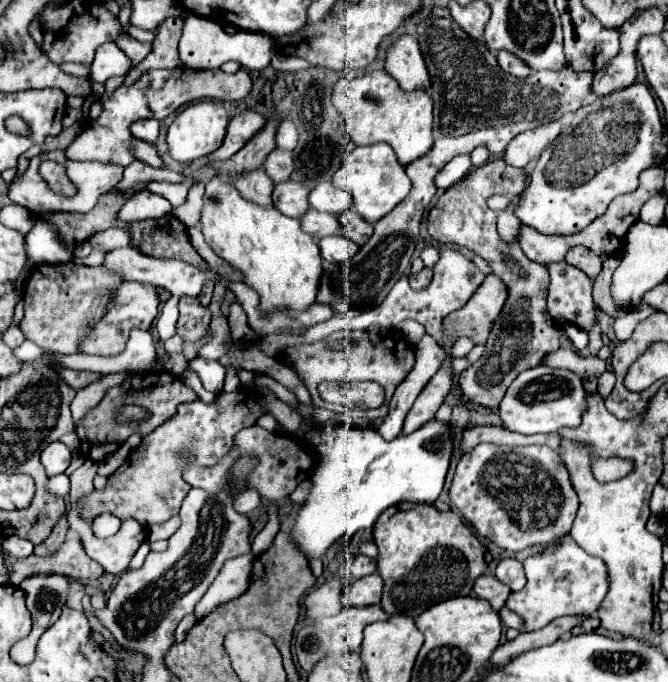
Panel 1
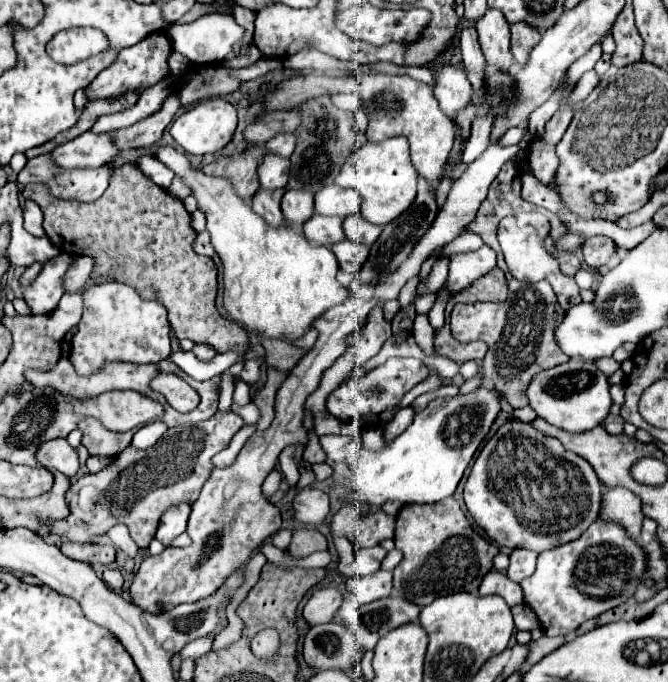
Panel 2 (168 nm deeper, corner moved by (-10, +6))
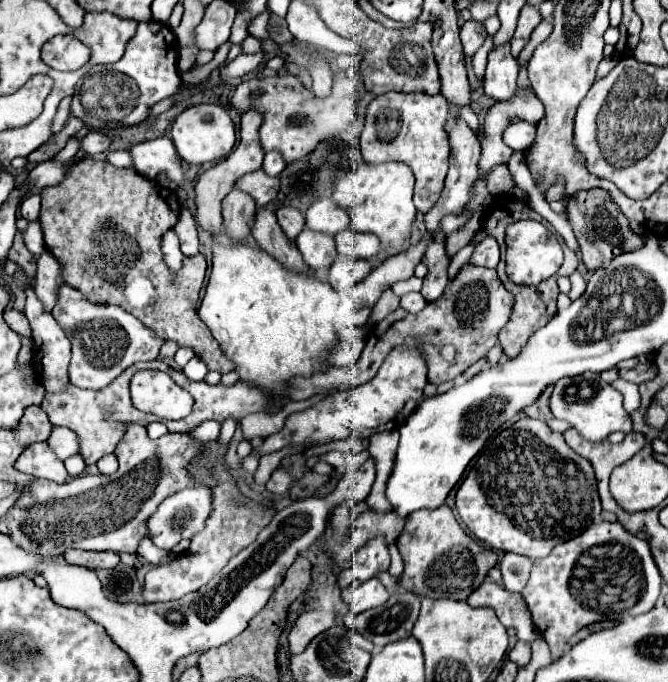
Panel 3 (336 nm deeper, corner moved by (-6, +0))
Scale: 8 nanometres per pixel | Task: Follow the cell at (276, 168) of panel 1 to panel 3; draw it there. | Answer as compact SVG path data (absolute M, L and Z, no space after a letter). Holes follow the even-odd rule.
M263 168L251 172L251 174L245 174L237 180L237 188L251 194L257 202L257 206L265 206L269 204L277 192L279 192L279 178L273 178L269 174L265 174Z

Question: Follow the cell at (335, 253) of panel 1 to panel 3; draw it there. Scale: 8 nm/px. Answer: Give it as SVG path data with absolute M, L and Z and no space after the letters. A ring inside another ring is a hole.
M337 256L329 268L327 280L335 290L349 290L355 282L363 280L371 272L371 264L363 258Z

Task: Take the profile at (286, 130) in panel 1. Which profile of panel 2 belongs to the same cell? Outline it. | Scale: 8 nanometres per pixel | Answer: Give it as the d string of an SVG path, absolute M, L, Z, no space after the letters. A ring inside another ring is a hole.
M277 134L269 142L265 142L265 150L279 154L283 158L289 158L295 150L295 134Z

